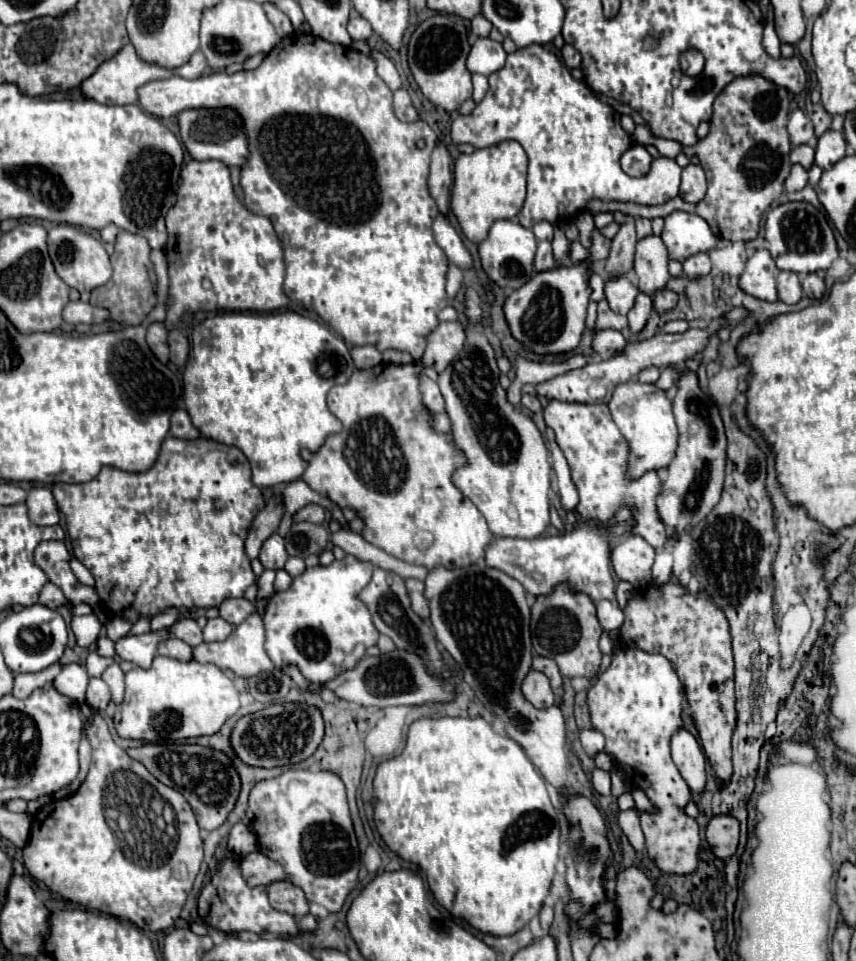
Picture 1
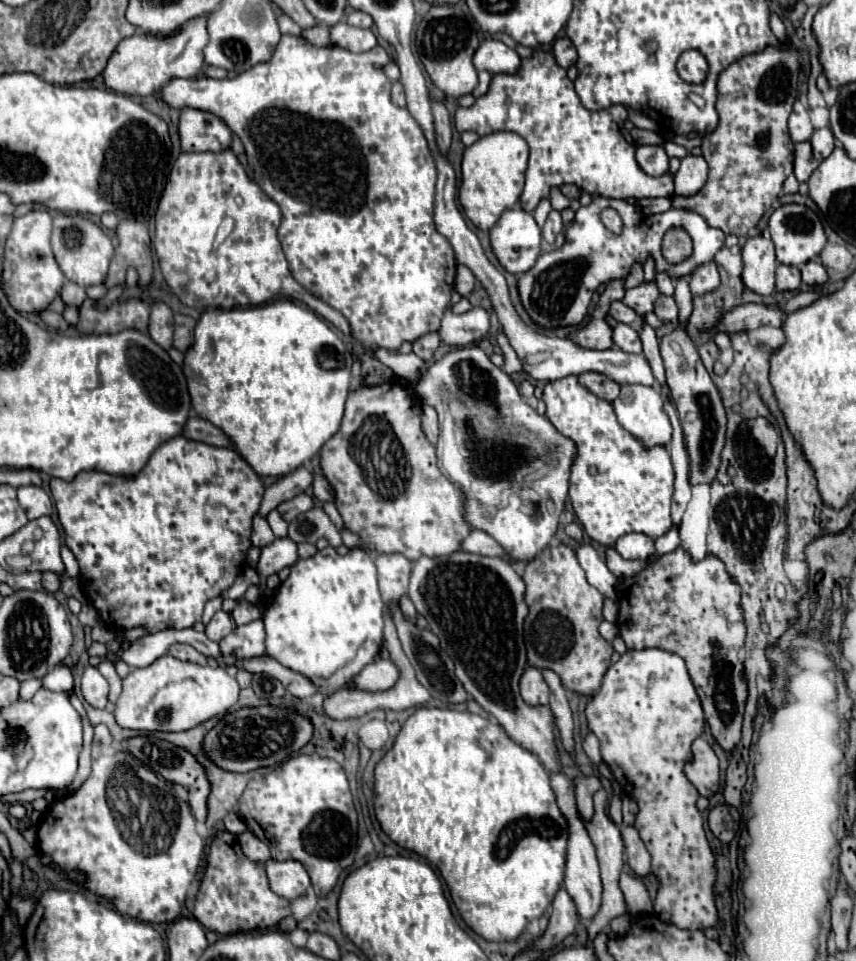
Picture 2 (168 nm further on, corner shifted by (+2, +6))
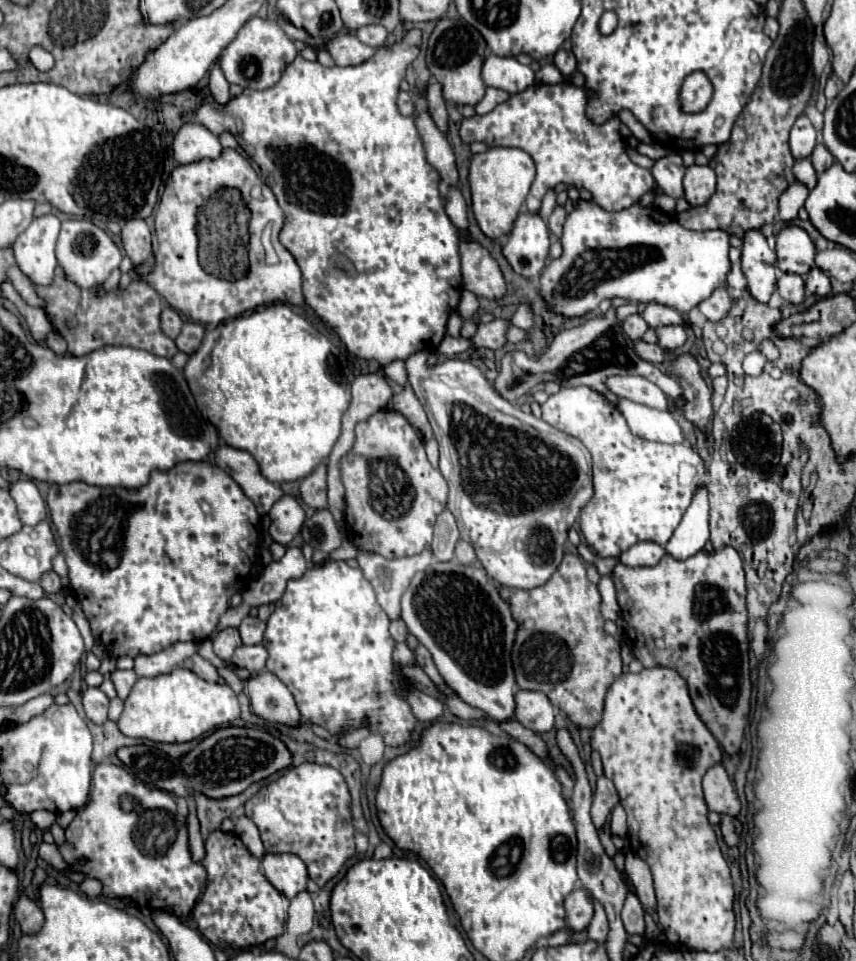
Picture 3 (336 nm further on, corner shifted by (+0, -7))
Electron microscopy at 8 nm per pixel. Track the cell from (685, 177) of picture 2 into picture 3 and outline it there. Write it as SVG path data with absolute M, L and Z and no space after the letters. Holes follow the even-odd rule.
M689 166L685 172L685 200L691 206L701 206L705 204L713 194L715 194L715 172L711 170L711 166Z

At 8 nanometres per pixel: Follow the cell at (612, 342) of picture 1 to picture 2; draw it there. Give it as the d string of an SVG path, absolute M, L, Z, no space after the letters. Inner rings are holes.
M617 323L613 329L613 345L627 351L627 353L641 353L639 333L623 323Z

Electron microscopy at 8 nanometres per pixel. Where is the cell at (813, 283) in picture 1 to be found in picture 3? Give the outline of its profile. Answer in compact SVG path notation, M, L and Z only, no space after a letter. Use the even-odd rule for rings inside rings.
M813 266L803 278L805 278L805 288L807 288L811 294L817 294L817 296L821 296L821 298L831 294L829 276L823 274L823 270L819 270L817 266Z

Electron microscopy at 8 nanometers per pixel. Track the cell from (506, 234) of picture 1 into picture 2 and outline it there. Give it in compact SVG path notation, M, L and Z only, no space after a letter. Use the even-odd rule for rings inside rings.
M507 209L491 227L489 241L499 265L513 275L521 275L527 273L539 257L541 229L531 213Z

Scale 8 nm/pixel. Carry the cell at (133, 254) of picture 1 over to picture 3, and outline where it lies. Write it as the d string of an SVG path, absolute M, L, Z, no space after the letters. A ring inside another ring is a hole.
M133 218L123 226L121 240L133 264L141 264L151 254L151 232L141 218Z

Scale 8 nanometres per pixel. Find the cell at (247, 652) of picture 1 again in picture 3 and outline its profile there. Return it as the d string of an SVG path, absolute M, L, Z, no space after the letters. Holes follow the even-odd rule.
M257 644L257 646L239 646L231 658L231 662L239 668L247 668L251 672L263 672L265 662L267 662L267 650Z

